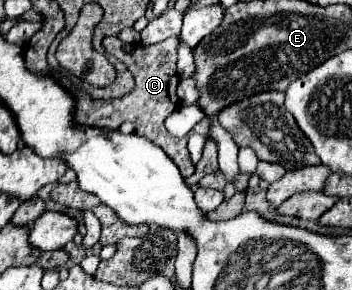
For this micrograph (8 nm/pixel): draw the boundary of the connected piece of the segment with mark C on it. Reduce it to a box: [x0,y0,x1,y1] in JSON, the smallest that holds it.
[68,36,194,178]

